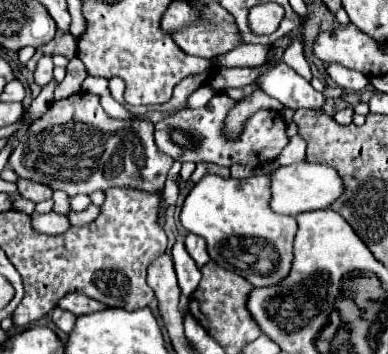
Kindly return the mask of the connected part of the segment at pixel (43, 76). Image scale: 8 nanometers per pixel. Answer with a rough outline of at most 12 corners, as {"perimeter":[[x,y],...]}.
{"perimeter":[[42,57],[34,81],[46,85],[52,79],[52,57]]}

